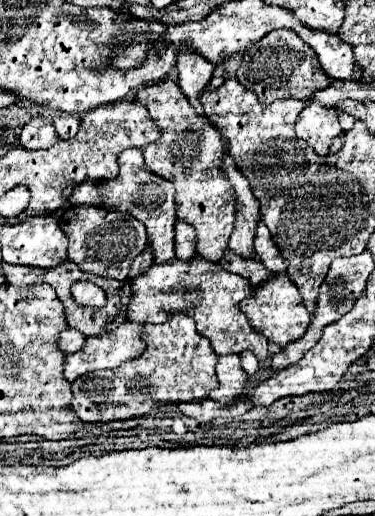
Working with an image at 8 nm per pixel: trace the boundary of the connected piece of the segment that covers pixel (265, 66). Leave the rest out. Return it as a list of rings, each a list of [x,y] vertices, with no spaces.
[[[275,29],[267,33],[267,37],[257,43],[257,55],[251,55],[247,61],[243,59],[241,67],[237,69],[237,79],[245,85],[245,89],[251,89],[263,105],[269,105],[275,99],[305,101],[313,91],[323,89],[329,83],[329,77],[317,63],[315,51],[303,39],[299,39],[297,33],[291,33],[291,29]]]

